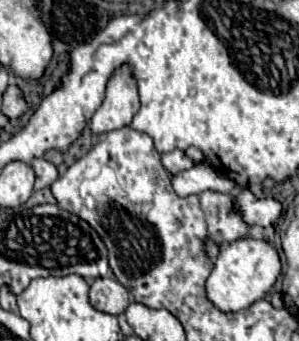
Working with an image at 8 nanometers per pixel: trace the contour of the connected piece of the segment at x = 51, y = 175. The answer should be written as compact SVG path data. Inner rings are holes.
M33 159L29 165L35 171L35 189L49 187L59 177L55 165L49 163L49 161L45 161L45 159Z

